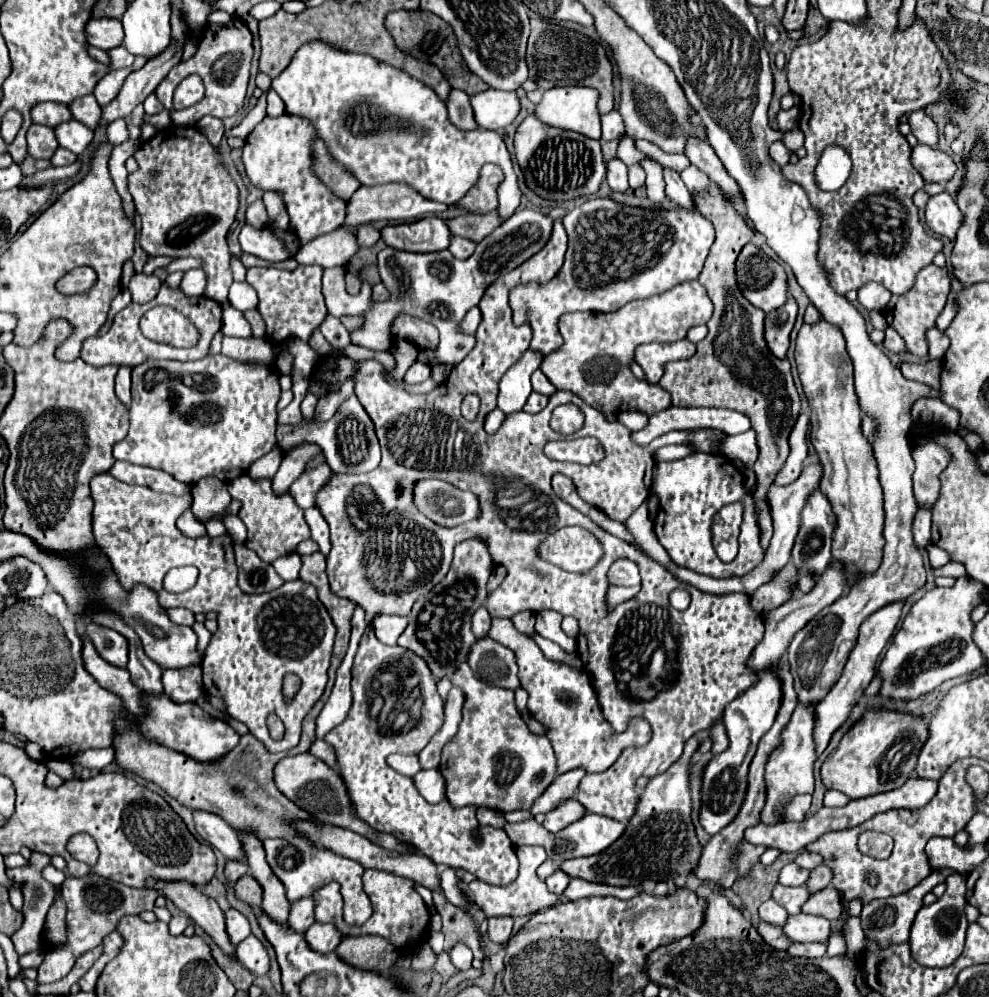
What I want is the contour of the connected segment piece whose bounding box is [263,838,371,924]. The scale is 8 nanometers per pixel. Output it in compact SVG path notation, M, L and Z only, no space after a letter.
M265 838L263 846L267 852L267 862L273 868L275 876L285 884L287 898L291 902L311 896L313 892L317 892L319 888L323 888L329 882L339 882L344 900L343 918L345 922L347 924L363 924L371 916L371 904L369 904L369 898L363 892L363 884L361 884L363 868L355 860L327 852L325 848L315 848L311 842L307 842L303 838L291 838L291 840Z

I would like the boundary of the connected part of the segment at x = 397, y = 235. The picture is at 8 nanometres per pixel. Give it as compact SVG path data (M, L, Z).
M429 216L411 224L387 226L381 230L381 238L387 242L387 246L397 250L437 252L449 246L451 232L445 220L437 216Z

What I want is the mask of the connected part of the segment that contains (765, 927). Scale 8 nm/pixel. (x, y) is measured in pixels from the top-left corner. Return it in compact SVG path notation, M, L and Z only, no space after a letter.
M761 922L759 926L759 934L763 936L763 940L767 940L767 944L771 944L777 950L787 950L791 946L791 940L783 934L781 926L773 926L767 922Z

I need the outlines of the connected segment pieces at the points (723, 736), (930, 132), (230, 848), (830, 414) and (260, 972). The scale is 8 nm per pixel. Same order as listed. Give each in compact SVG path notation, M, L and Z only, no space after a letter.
M715 722L715 728L711 728L711 738L713 738L713 754L721 754L727 748L727 732L722 722Z
M923 110L911 112L911 114L909 114L909 124L911 124L913 136L915 136L921 144L927 144L927 146L931 146L931 148L937 148L937 142L939 142L937 124L935 124Z
M193 810L193 820L197 834L215 846L227 860L245 860L239 832L233 830L221 816L205 810Z
M819 320L815 324L803 324L797 336L795 360L803 390L811 406L811 444L815 446L819 460L823 464L823 480L819 490L829 498L833 512L837 514L837 528L833 532L833 558L841 562L847 570L849 584L855 584L859 572L875 572L883 554L883 492L879 484L879 472L873 458L871 444L861 434L861 406L857 402L853 386L853 364L845 350L845 338L839 332L839 326Z
M255 936L239 942L235 948L235 956L253 976L265 976L269 972L269 954Z

